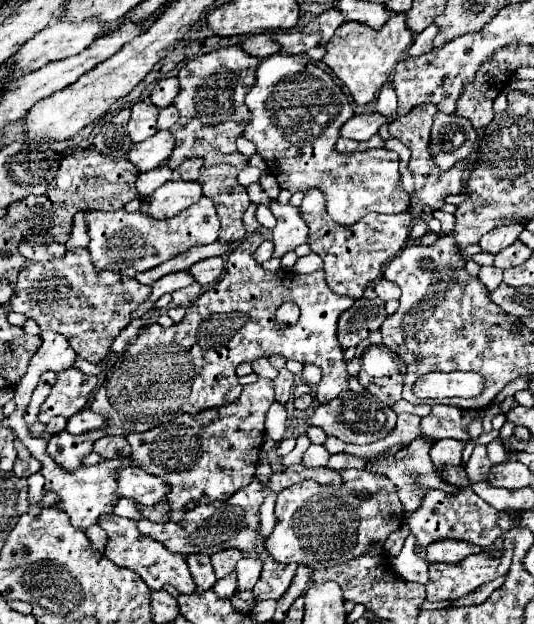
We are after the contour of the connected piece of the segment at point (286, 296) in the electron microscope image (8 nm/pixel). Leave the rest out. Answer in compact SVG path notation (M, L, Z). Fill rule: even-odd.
M259 234L249 236L231 250L223 276L191 302L181 322L171 328L161 328L157 322L145 326L135 342L111 360L107 378L91 404L91 410L105 420L105 428L81 435L65 430L49 438L47 452L63 470L77 470L83 458L91 454L93 442L107 434L121 434L121 424L125 424L127 436L129 432L151 430L185 412L197 414L235 402L241 394L235 368L241 362L281 354L287 360L319 366L323 378L317 384L315 398L321 404L331 402L339 392L349 388L347 362L343 358L345 350L337 340L337 320L355 300L335 294L325 284L325 272L321 270L313 274L263 270L253 260L253 242L263 242L263 238ZM283 302L295 302L301 316L295 326L277 330L275 312ZM153 384L157 384L161 392L153 392Z

